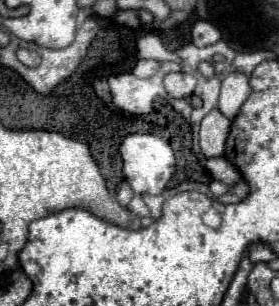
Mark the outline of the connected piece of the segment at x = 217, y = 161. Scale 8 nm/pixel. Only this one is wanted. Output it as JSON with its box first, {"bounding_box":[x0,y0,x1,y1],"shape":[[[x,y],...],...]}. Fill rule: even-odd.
{"bounding_box":[205,157,241,185],"shape":[[[225,157],[207,159],[205,167],[207,167],[207,171],[211,173],[213,179],[223,181],[223,183],[227,183],[227,185],[235,185],[235,183],[241,179],[239,171],[237,171],[237,169],[235,169],[235,167],[225,159]]]}

